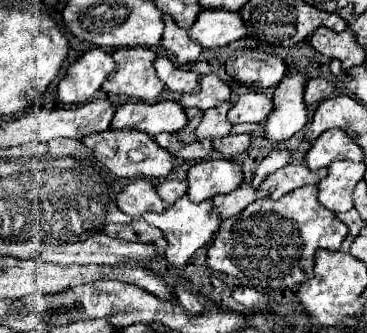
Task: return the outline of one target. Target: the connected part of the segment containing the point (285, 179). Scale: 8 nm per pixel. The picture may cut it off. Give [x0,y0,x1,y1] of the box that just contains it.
[270,164,328,200]

